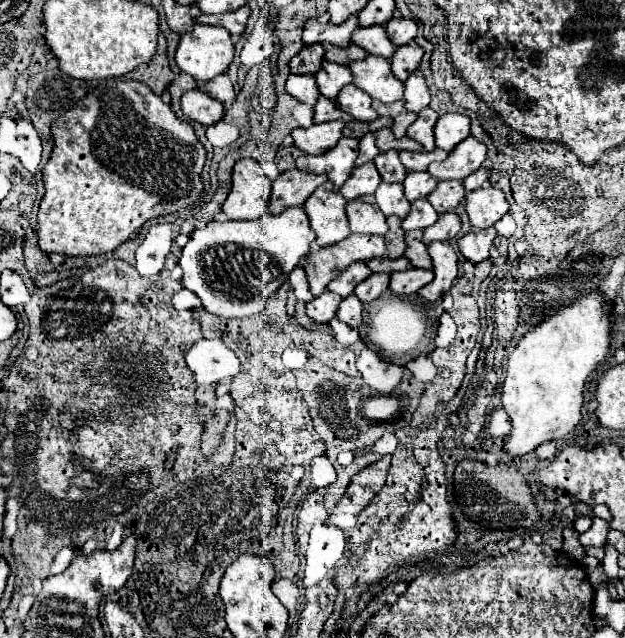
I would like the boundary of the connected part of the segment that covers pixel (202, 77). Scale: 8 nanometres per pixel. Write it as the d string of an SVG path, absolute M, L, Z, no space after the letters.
M194 24L194 30L182 36L176 50L178 68L190 74L198 86L204 86L212 78L224 74L232 58L234 42L230 32L220 26Z

